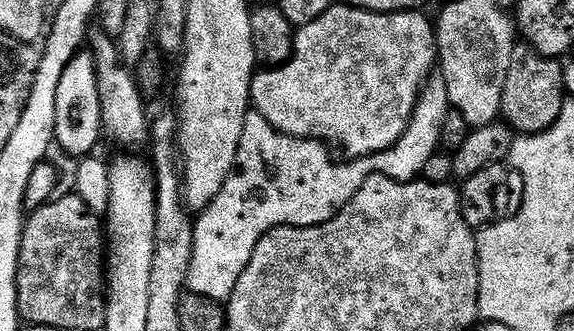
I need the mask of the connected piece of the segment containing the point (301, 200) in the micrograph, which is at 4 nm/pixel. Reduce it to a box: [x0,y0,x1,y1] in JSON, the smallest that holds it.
[188,74,451,302]

